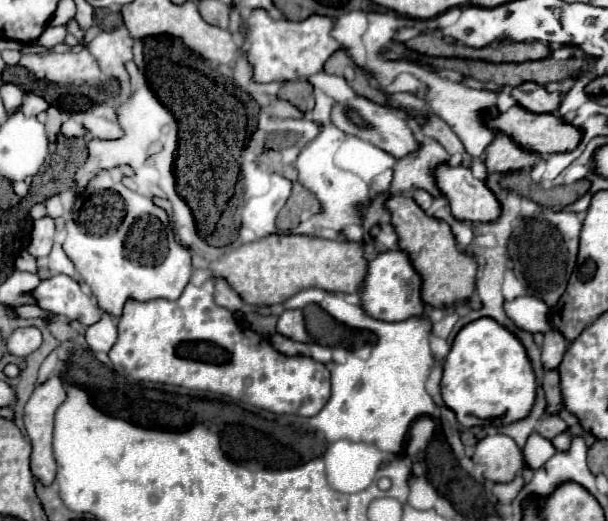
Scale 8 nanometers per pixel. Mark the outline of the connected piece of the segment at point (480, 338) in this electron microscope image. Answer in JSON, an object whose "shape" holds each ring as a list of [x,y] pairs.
{"shape":[[[480,317],[458,331],[452,343],[452,349],[444,361],[440,393],[442,393],[444,405],[456,413],[456,419],[460,425],[464,427],[508,425],[518,419],[524,419],[530,413],[530,407],[534,405],[534,391],[536,391],[536,379],[530,367],[530,361],[526,359],[526,351],[522,343],[506,327],[502,327],[490,317]]]}

